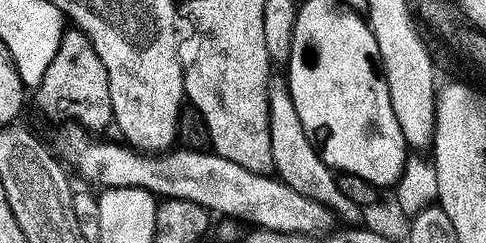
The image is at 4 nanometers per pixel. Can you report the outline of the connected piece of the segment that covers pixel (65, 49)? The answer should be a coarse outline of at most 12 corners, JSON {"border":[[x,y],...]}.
{"border":[[65,28],[37,107],[88,131],[113,124],[106,67]]}

